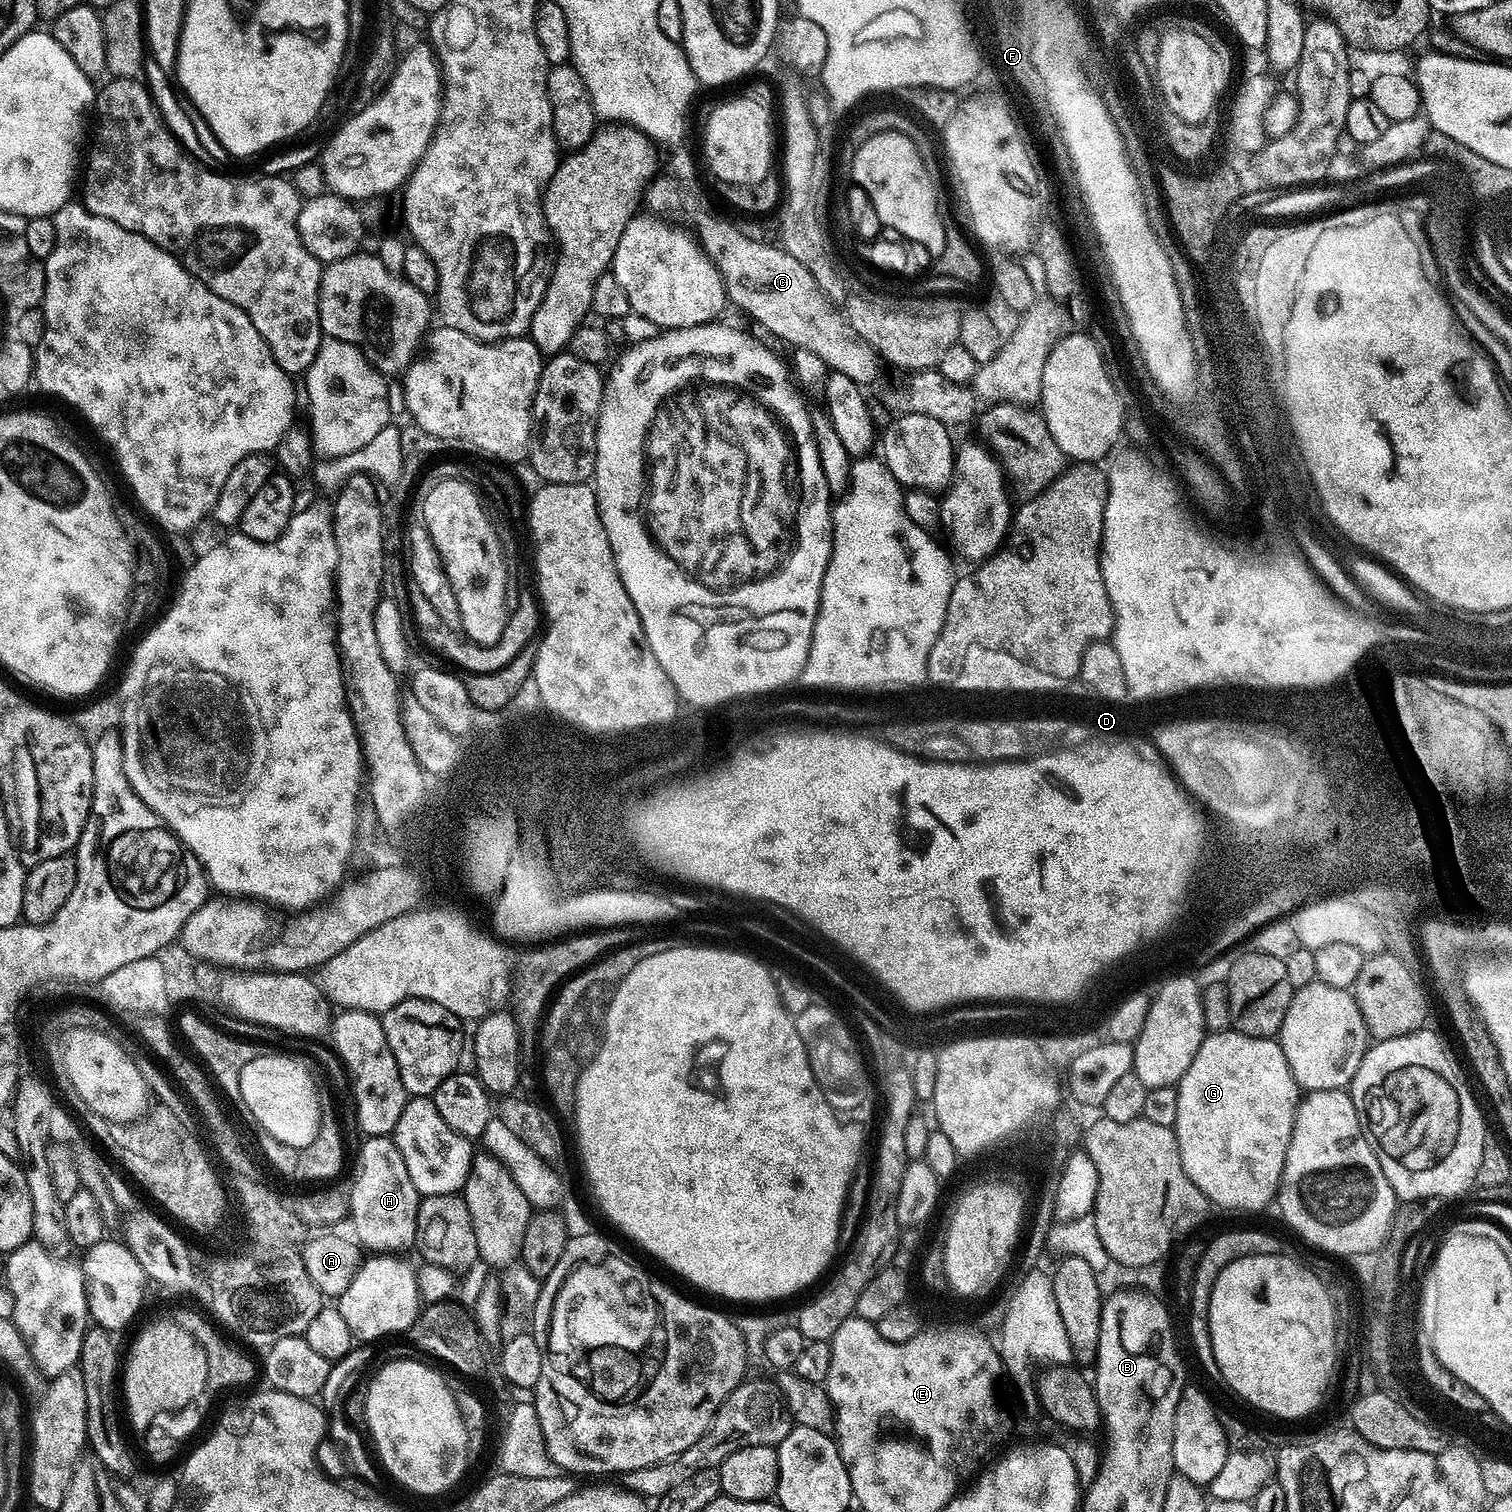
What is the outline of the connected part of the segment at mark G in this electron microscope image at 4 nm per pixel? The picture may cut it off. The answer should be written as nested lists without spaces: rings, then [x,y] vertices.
[[[1235,1030],[1205,1035],[1176,1093],[1178,1118],[1174,1131],[1182,1166],[1190,1182],[1194,1182],[1194,1186],[1198,1186],[1215,1207],[1217,1204],[1236,1212],[1260,1212],[1271,1200],[1273,1203],[1280,1191],[1286,1150],[1296,1121],[1296,1105],[1302,1099],[1302,1089],[1279,1043],[1275,1039],[1250,1038]]]

